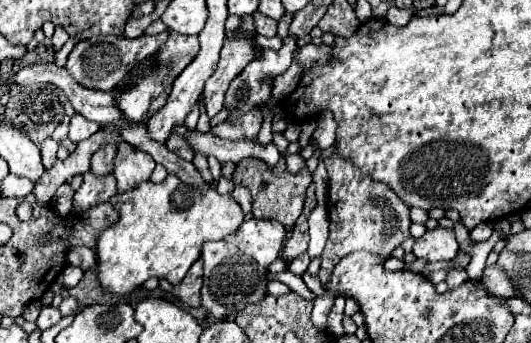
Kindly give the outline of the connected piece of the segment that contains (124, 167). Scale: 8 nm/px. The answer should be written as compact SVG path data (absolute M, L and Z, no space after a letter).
M121 143L119 149L125 151L119 151L115 157L115 179L117 179L117 191L125 193L135 189L143 181L149 181L155 169L155 161L145 151L131 149L129 143Z

